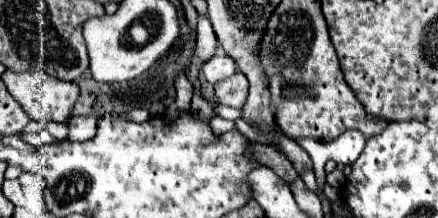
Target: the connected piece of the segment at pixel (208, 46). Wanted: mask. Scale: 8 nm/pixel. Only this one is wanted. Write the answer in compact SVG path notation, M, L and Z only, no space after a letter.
M199 18L199 24L197 24L197 48L187 78L191 84L198 80L199 66L207 60L211 60L213 56L217 54L217 38L215 38L215 32L211 28L211 22L207 18Z

